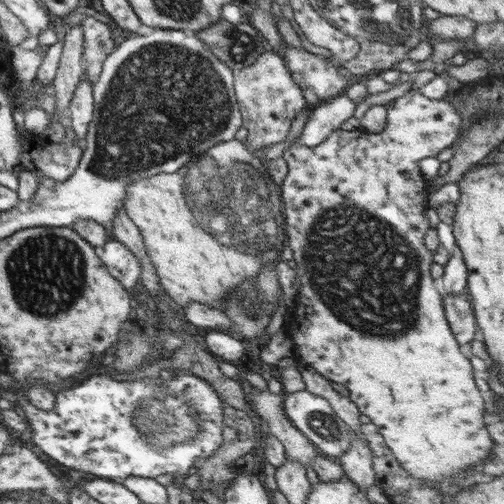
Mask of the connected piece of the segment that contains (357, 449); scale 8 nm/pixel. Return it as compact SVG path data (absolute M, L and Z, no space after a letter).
M352 432L352 442L346 454L342 454L337 462L344 470L346 477L365 492L371 486L376 486L376 472L373 469L373 455L366 442L358 438L358 434Z

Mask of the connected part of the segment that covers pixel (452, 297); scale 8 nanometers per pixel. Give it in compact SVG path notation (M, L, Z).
M466 291L461 294L446 294L443 297L443 307L458 344L464 346L472 342L476 338L478 326Z

